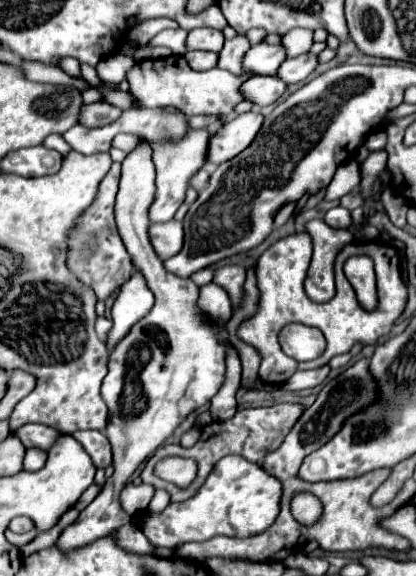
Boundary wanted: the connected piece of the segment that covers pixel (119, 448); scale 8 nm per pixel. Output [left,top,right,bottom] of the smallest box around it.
[58,141,230,551]

